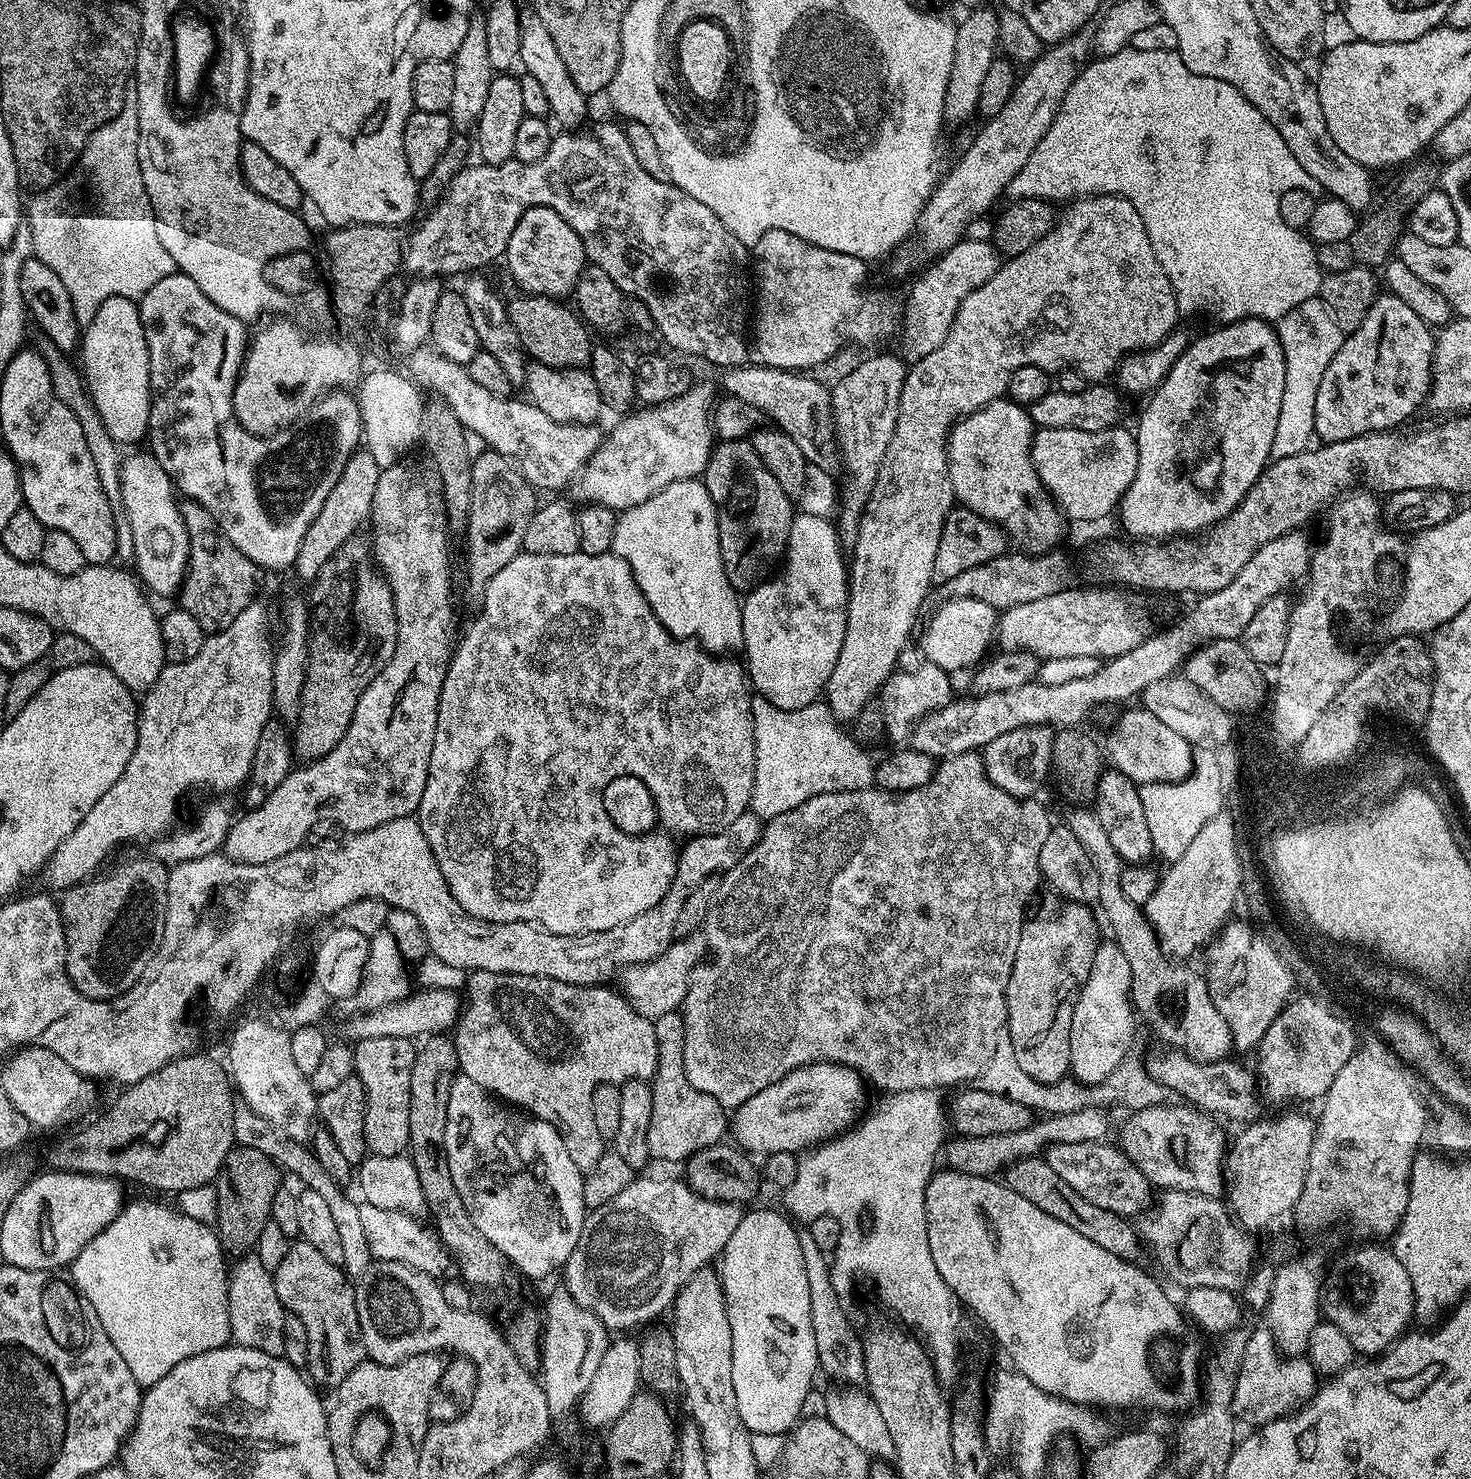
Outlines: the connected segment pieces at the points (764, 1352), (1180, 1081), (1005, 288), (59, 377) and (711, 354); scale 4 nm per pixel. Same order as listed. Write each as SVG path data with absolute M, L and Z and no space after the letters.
M745 1211L718 1260L734 1346L734 1398L749 1433L787 1433L801 1419L812 1379L818 1376L806 1262L802 1262L802 1246L798 1246L797 1225L781 1216Z
M1164 1051L1168 1052L1152 1052L1146 1057L1148 1076L1156 1080L1162 1089L1169 1093L1177 1092L1181 1101L1205 1114L1229 1116L1230 1119L1242 1120L1241 1122L1255 1121L1261 1115L1262 1100L1258 1095L1257 1077L1251 1071L1248 1073L1242 1065L1235 1064L1232 1058L1195 1060L1185 1052Z
M1086 196L1077 198L1067 205L1065 212L1059 213L1056 225L1030 246L1022 254L1005 259L1000 269L978 290L966 294L962 306L958 306L958 314L950 326L950 334L946 334L946 342L934 350L934 354L926 354L918 363L911 365L906 374L906 382L902 386L900 399L900 413L898 422L894 426L894 438L890 438L890 446L886 446L886 454L882 458L882 466L878 470L878 478L872 487L868 504L860 515L860 529L856 545L850 550L850 575L848 578L848 617L846 618L846 634L842 642L842 650L838 654L838 662L834 662L834 674L830 674L826 689L826 703L841 722L852 722L856 715L869 702L877 697L880 687L888 681L889 676L897 671L900 655L908 644L908 635L916 622L916 615L928 596L928 587L934 584L934 554L938 554L938 538L941 537L942 526L948 513L954 507L952 483L948 473L948 434L953 424L961 416L968 416L991 400L1001 399L1008 391L1010 373L1022 366L1038 366L1050 374L1059 373L1063 369L1072 369L1085 377L1088 382L1104 382L1115 373L1119 363L1133 352L1143 352L1146 348L1153 348L1162 342L1177 327L1176 295L1170 286L1170 278L1166 278L1166 270L1162 270L1162 262L1154 254L1154 246L1150 242L1150 234L1146 234L1146 226L1142 226L1142 218L1138 218L1138 210L1123 196Z
M44 342L42 344L42 346L39 345L38 351L48 364L54 394L58 394L58 398L70 410L70 414L74 414L74 418L78 418L78 426L82 426L82 434L86 437L86 446L90 449L90 458L94 462L94 470L98 470L98 482L102 482L102 494L106 494L106 502L110 502L110 510L116 527L116 560L120 562L124 562L122 560L131 561L134 554L134 534L130 534L130 522L126 518L124 503L122 502L121 445L118 443L113 429L105 426L98 410L93 407L88 397L83 375L78 371L77 365L75 363L72 365L68 361L71 359L65 353L60 352L52 343Z
M600 124L593 130L592 136L575 136L575 131L564 130L564 133L553 135L550 150L546 152L546 158L538 162L518 162L510 159L504 164L486 164L476 162L473 168L469 166L461 167L456 173L454 179L448 183L448 188L443 196L440 197L434 209L422 222L422 224L413 232L411 238L407 239L404 249L403 267L409 270L410 275L433 279L439 277L439 272L463 273L465 270L484 270L487 264L492 264L497 259L503 257L510 234L514 226L518 226L518 218L526 214L526 210L531 208L549 208L554 210L562 217L565 222L582 238L584 255L593 265L601 267L620 287L625 297L637 300L644 304L646 310L650 312L650 317L655 324L655 331L660 332L660 336L672 348L677 348L680 352L685 352L688 356L701 356L704 360L709 360L712 364L720 364L721 369L738 368L749 363L748 350L750 347L750 296L748 300L748 288L750 292L750 252L746 244L738 242L737 236L730 234L726 226L710 210L710 206L702 206L698 198L690 198L683 190L676 187L675 184L650 178L642 166L638 166L638 158L634 158L634 153L630 151L630 142L626 142L626 134L623 127L616 124Z

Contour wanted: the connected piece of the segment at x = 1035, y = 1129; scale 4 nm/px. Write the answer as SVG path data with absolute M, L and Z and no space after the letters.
M1087 1107L1082 1108L1080 1110L1074 1110L1073 1113L1058 1113L1056 1115L1045 1115L1043 1118L1044 1120L1037 1119L1030 1125L1026 1130L1018 1130L1017 1132L1007 1132L1006 1134L994 1134L993 1136L961 1136L957 1135L955 1137L956 1140L949 1139L946 1144L946 1152L948 1148L948 1160L953 1169L958 1172L965 1172L966 1174L970 1174L971 1176L986 1176L991 1177L993 1174L999 1173L1001 1170L1007 1169L1008 1165L1013 1164L1015 1160L1021 1160L1022 1158L1026 1158L1027 1156L1040 1156L1041 1153L1047 1149L1048 1145L1050 1144L1061 1144L1062 1142L1070 1142L1073 1144L1074 1142L1094 1142L1095 1140L1103 1141L1105 1139L1104 1136L1108 1132L1108 1112L1105 1111L1103 1107Z

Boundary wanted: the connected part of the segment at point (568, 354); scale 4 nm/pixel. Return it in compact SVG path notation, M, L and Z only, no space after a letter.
M516 294L513 300L509 299L507 301L507 306L508 317L514 326L514 330L518 330L518 338L522 342L525 353L535 363L554 366L555 368L588 368L591 365L594 347L594 341L592 341L593 333L575 311L571 310L570 312L568 310L564 302L550 296Z

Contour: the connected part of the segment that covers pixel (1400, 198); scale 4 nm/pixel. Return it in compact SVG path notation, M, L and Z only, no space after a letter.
M1417 159L1403 169L1404 177L1396 184L1396 197L1385 208L1378 209L1379 207L1377 207L1375 211L1368 214L1373 214L1373 216L1368 216L1365 220L1363 217L1354 230L1354 234L1350 234L1350 238L1346 238L1342 242L1322 244L1316 248L1316 257L1325 273L1341 272L1359 267L1376 270L1393 259L1396 243L1400 241L1406 228L1408 213L1412 211L1414 205L1422 202L1422 198L1426 198L1426 194L1433 192L1440 183L1441 165L1439 163L1436 165L1435 159L1432 159L1433 161L1424 159Z

